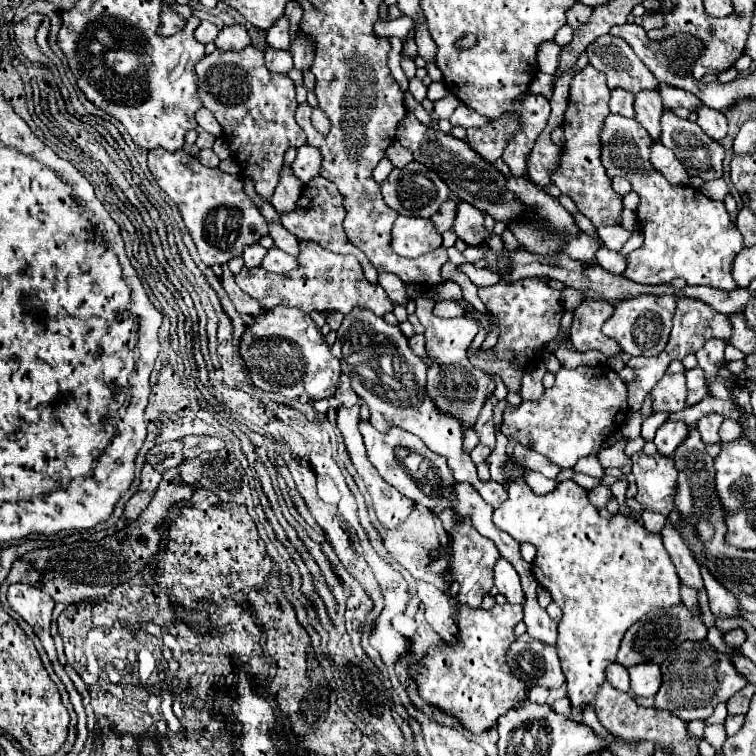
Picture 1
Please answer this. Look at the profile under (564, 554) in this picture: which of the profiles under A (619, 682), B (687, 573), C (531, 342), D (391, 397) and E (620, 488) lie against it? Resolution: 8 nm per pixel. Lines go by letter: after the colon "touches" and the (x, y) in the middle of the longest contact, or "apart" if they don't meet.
A: touches (605, 669)
B: touches (670, 558)
C: apart
D: touches (505, 499)
E: touches (624, 514)

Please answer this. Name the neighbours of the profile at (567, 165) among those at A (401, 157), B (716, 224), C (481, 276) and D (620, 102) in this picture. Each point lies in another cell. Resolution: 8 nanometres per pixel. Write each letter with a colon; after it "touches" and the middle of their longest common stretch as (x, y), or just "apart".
A: apart
B: touches (600, 149)
C: apart
D: touches (608, 102)

